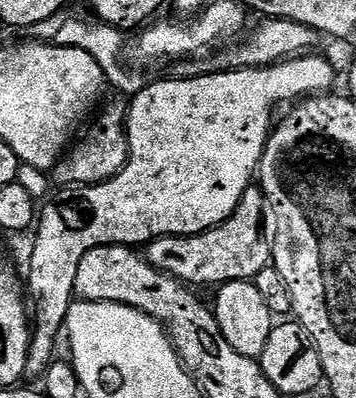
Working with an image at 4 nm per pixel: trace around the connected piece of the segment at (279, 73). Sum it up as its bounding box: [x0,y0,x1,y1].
[24,55,334,377]

